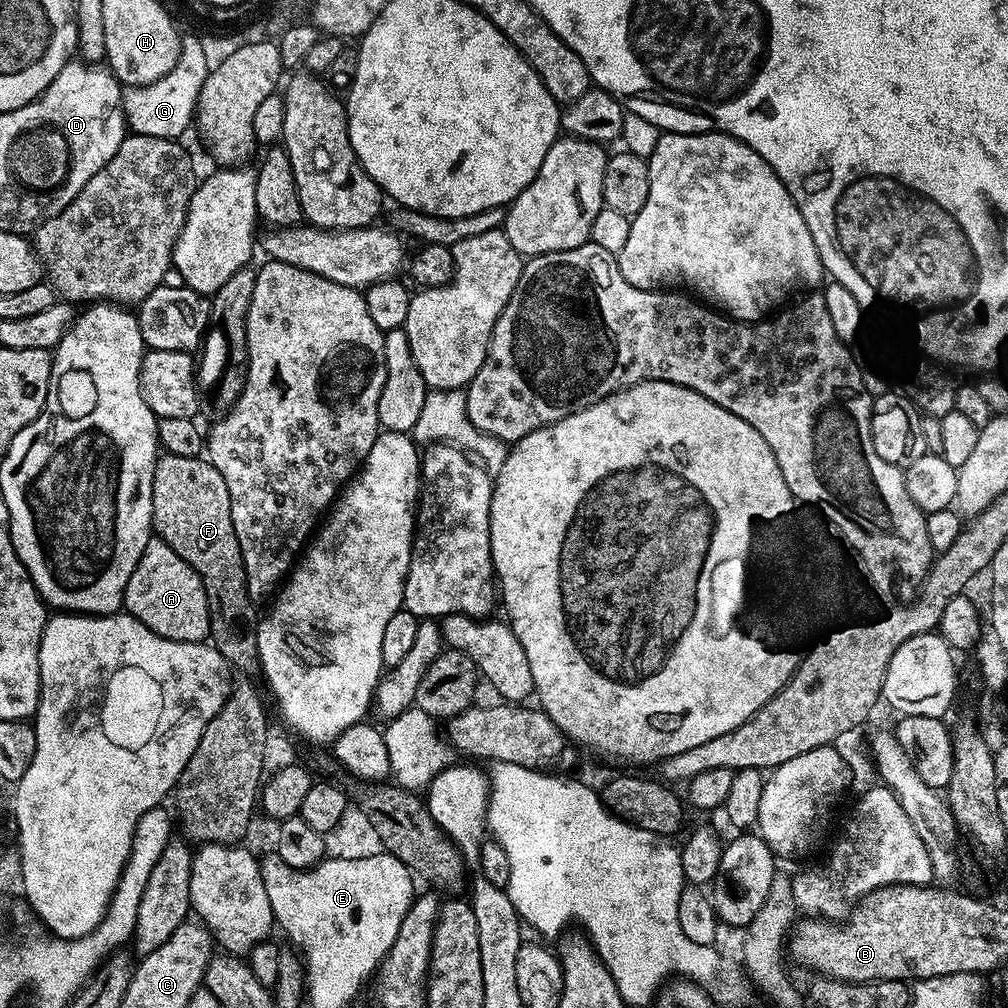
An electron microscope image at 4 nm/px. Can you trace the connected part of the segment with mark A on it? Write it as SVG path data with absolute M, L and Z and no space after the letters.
M159 538L149 540L130 582L126 582L124 608L128 615L138 618L152 632L168 640L199 644L210 636L210 614L206 590L200 576L166 542Z

